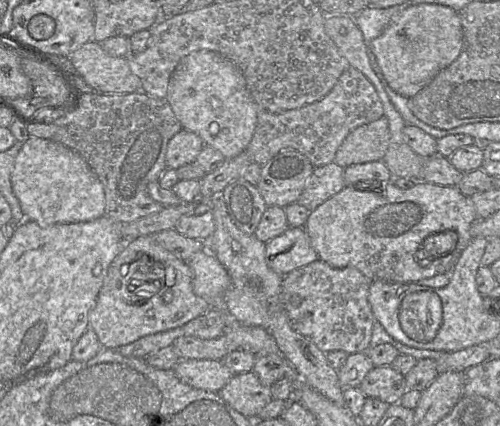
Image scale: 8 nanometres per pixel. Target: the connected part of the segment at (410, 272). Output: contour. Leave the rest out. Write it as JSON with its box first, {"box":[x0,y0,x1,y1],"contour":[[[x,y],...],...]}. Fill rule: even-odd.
{"box":[303,181,477,283],"contour":[[[394,181],[377,187],[345,186],[323,204],[311,211],[303,226],[312,247],[320,260],[334,268],[353,267],[369,280],[381,280],[393,283],[415,283],[421,279],[431,278],[438,273],[449,274],[467,248],[472,238],[470,228],[477,219],[476,208],[470,197],[465,196],[457,186],[440,186],[425,181],[416,181],[410,189],[398,188]],[[452,231],[457,235],[454,249],[440,257],[434,257],[428,266],[423,267],[417,261],[417,252],[431,233]]]}

